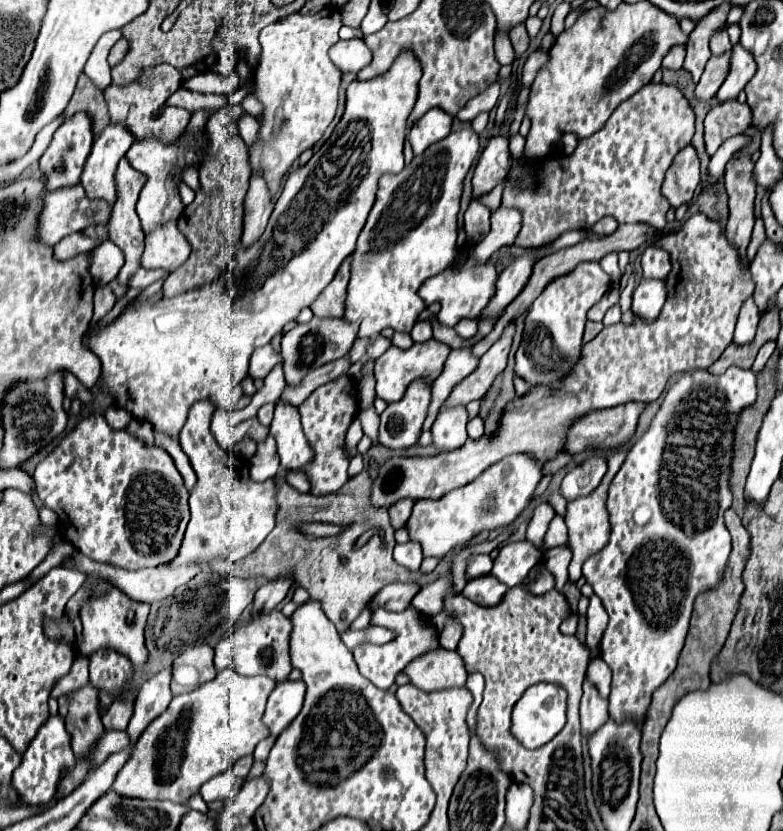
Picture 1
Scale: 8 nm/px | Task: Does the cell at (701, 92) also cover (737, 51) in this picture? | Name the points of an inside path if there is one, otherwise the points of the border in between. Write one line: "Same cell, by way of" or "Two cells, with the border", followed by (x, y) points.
Two cells, with the border (716, 96), (718, 89), (720, 89), (722, 83), (724, 83), (724, 81), (726, 80), (726, 77), (728, 76), (730, 70), (731, 50)

